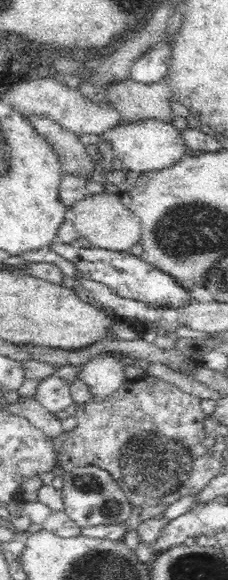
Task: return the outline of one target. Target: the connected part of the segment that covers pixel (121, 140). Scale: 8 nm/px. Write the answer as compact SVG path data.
M158 119L138 120L127 124L119 123L100 134L100 137L104 141L109 141L115 158L122 160L125 170L136 173L162 171L166 167L172 167L189 150L179 129L172 125L172 122Z

